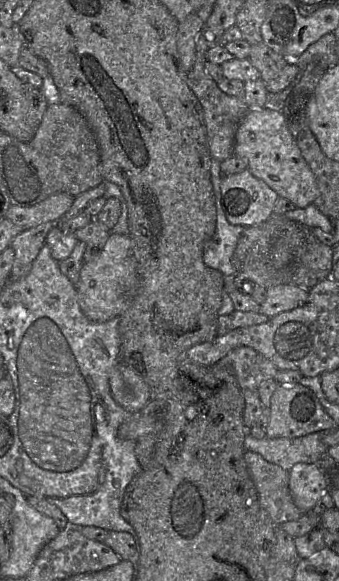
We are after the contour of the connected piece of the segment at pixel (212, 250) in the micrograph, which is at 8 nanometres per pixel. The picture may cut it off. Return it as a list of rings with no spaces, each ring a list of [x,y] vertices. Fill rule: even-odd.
[[[211,156],[210,174],[215,196],[216,230],[213,237],[204,246],[203,261],[206,266],[219,271],[225,278],[231,279],[234,275],[232,256],[246,227],[230,224],[224,214],[221,205],[223,174],[220,170],[220,163]]]

